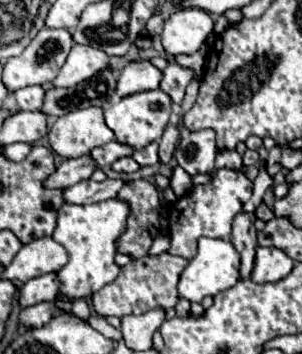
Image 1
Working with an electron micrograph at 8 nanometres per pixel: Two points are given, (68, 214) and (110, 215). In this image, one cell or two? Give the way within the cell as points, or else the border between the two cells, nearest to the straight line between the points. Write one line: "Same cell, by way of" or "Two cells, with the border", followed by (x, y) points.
Same cell, by way of (89, 219), (109, 223)

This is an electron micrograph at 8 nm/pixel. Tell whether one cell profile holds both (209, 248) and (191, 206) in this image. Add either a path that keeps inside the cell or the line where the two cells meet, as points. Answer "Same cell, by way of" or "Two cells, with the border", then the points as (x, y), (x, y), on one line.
Two cells, with the border (187, 261), (191, 260), (196, 255), (196, 252), (198, 251), (198, 240), (200, 240), (201, 237), (210, 237), (211, 239), (218, 240), (230, 240)

